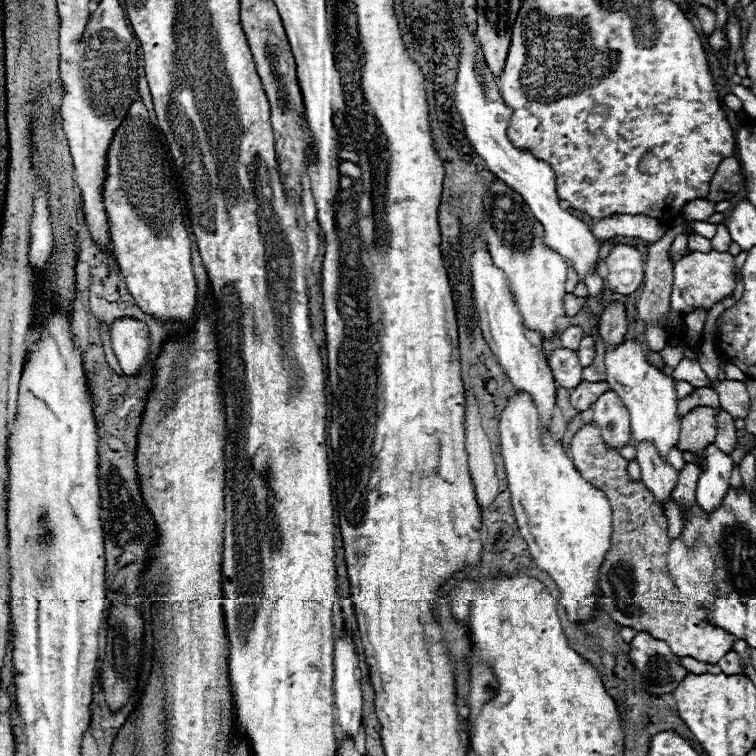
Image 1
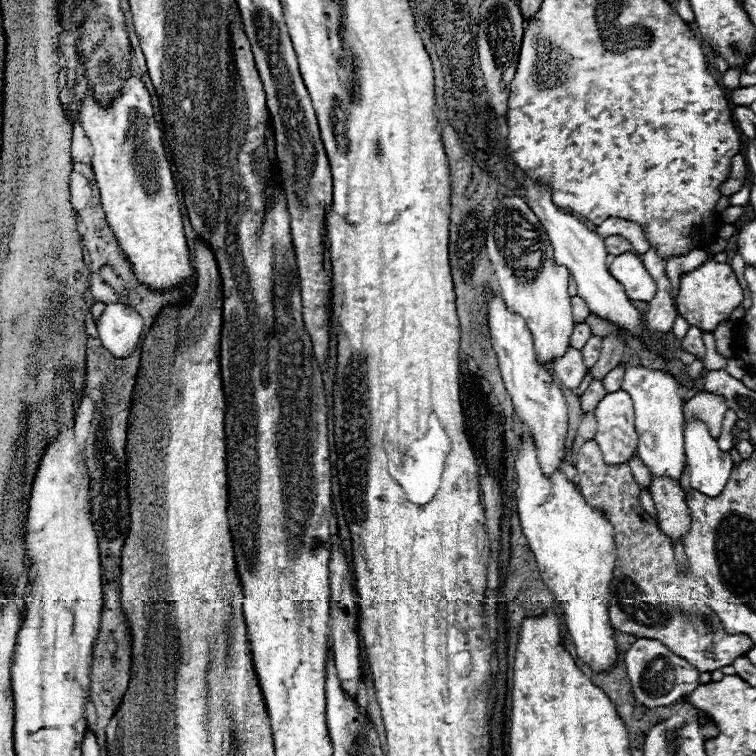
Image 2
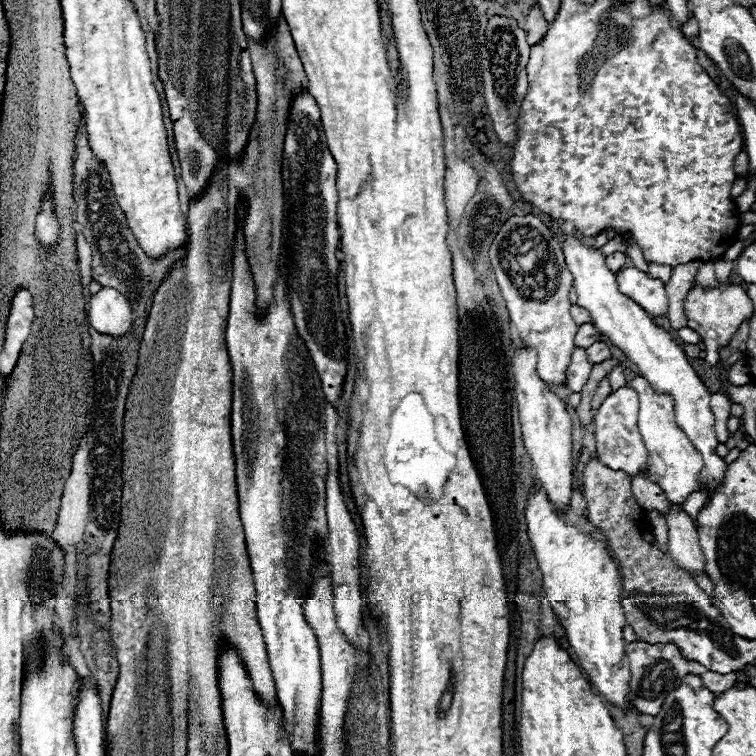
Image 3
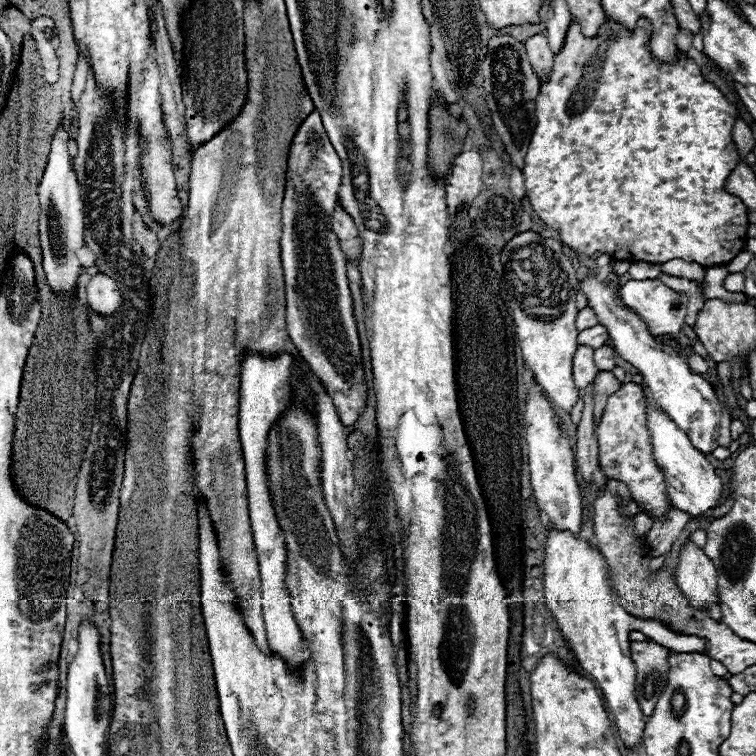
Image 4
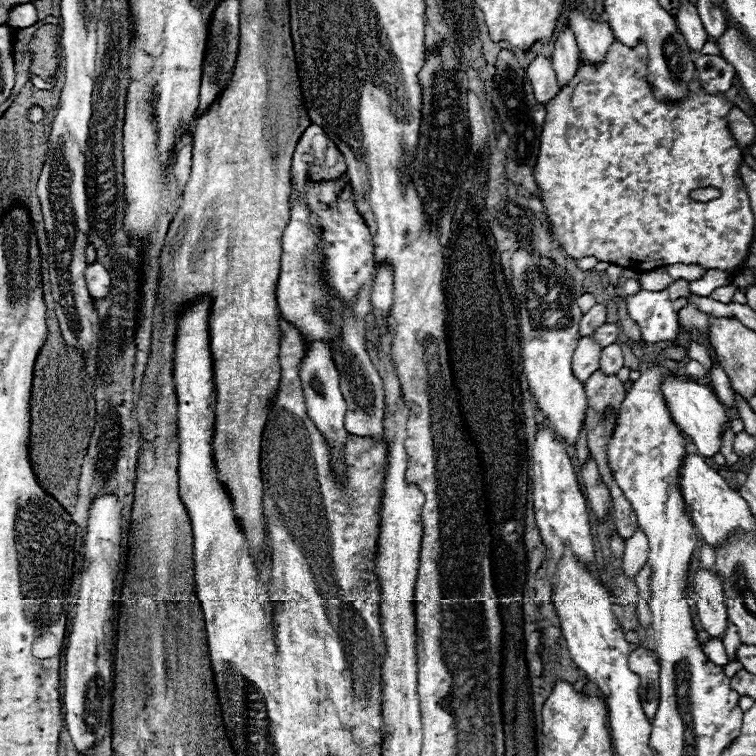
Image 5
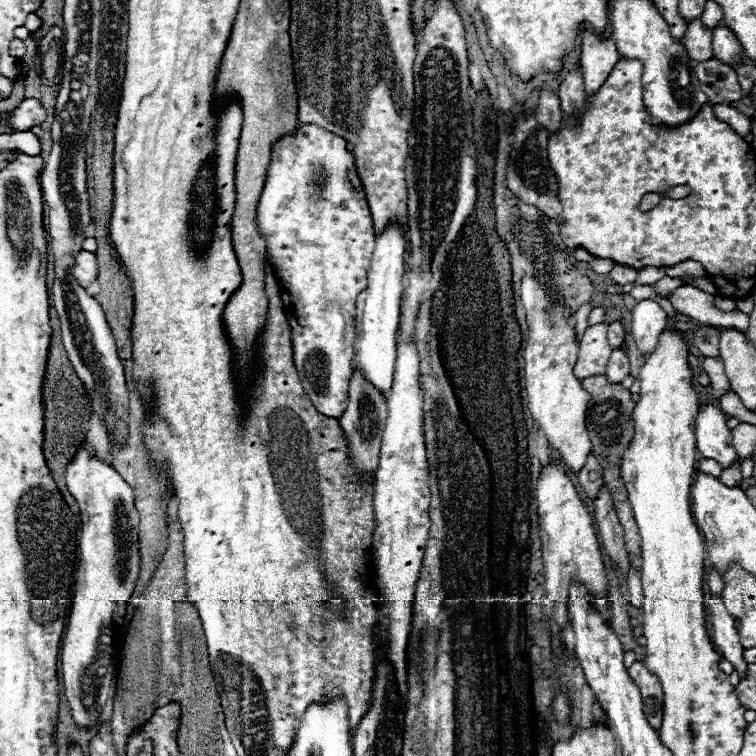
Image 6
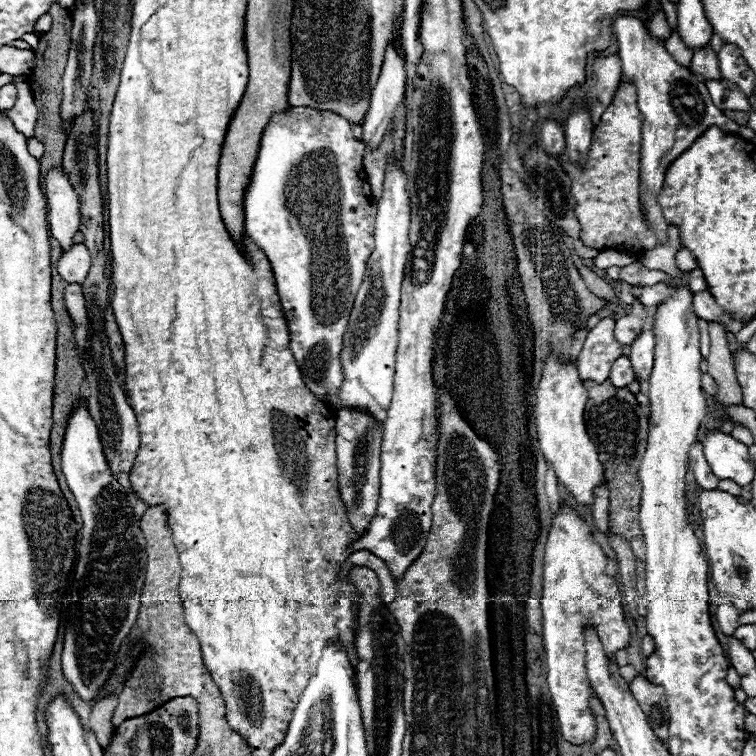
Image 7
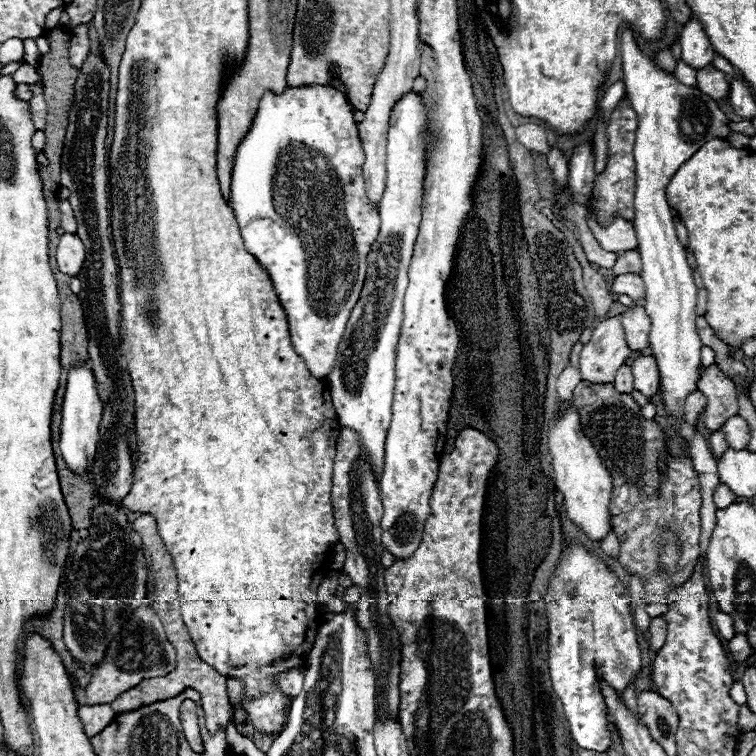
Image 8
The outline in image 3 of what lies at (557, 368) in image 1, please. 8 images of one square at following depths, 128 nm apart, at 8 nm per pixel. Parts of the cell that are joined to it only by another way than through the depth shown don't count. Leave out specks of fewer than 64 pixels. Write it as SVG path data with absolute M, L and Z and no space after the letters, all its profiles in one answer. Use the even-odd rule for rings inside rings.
M576 348L572 352L570 366L566 370L566 388L570 388L572 392L580 392L590 376L590 370L592 370L592 364L586 358L586 350Z

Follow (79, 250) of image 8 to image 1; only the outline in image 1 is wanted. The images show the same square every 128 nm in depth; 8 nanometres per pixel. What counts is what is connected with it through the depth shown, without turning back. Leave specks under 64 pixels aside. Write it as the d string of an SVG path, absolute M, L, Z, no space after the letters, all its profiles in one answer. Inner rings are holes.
M122 318L110 326L112 350L126 376L136 376L148 364L152 342L148 326L140 320Z

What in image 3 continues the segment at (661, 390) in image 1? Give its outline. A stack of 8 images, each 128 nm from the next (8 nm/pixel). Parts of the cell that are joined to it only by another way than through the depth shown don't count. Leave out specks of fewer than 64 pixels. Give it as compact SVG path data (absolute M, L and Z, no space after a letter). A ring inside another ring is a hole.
M636 376L628 382L638 394L640 410L638 410L638 430L644 440L644 448L648 452L648 474L650 478L664 490L670 502L682 504L690 492L704 490L698 484L698 472L702 468L702 458L686 438L686 434L674 422L674 400L670 394L656 394L650 382L642 376Z

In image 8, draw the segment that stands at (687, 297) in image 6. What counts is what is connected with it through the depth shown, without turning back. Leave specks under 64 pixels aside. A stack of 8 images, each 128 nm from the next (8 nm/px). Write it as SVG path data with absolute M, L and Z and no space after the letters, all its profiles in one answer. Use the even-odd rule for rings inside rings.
M638 274L616 276L612 280L610 290L616 292L616 294L630 296L634 302L644 302L644 298L646 298L646 286L644 286L644 282L642 282L642 278Z

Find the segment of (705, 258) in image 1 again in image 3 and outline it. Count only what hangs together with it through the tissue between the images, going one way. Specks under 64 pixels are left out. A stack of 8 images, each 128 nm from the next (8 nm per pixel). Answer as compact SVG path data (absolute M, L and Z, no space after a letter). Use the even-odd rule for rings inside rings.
M720 260L716 264L716 280L720 286L706 288L706 290L702 286L692 286L690 292L686 294L686 300L684 300L684 314L686 314L688 326L702 336L702 342L706 346L706 358L704 360L710 366L718 364L720 346L728 344L730 338L734 336L734 332L738 330L738 326L742 324L742 320L752 316L752 302L750 302L746 290L742 286L732 284L730 276L732 276L732 262Z

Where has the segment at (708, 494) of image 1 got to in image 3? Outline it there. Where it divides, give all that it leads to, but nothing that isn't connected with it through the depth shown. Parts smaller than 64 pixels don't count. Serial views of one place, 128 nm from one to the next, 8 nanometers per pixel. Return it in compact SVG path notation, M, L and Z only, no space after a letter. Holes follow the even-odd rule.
M552 230L554 238L560 238L564 262L566 268L574 274L574 288L578 292L578 304L584 306L590 312L592 324L612 340L638 368L640 374L652 384L656 392L670 392L674 398L674 412L676 412L676 424L680 430L688 436L690 444L696 448L696 452L702 456L702 470L700 470L700 482L710 492L718 490L724 484L724 476L728 470L728 464L724 458L716 454L716 446L720 444L714 434L714 416L710 410L710 394L706 392L706 386L686 360L684 350L672 340L672 336L658 328L654 320L642 310L632 298L620 292L616 274L608 270L606 256L600 248L586 246L580 238L564 234L560 230Z

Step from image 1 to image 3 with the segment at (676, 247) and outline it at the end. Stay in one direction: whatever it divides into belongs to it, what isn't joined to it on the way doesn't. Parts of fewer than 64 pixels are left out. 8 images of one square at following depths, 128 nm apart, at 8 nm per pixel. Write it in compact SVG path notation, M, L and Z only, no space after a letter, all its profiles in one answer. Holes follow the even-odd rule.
M694 260L688 264L678 264L672 268L670 282L666 284L666 294L668 294L668 320L674 330L680 330L686 326L686 316L684 316L684 298L698 274L698 268L702 266L702 260Z

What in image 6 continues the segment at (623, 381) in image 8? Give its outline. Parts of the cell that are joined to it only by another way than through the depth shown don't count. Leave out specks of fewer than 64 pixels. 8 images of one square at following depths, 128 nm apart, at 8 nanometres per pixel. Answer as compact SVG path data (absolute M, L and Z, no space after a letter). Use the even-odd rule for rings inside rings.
M614 348L606 366L606 378L614 384L620 384L628 374L630 374L630 362L626 352L620 348Z

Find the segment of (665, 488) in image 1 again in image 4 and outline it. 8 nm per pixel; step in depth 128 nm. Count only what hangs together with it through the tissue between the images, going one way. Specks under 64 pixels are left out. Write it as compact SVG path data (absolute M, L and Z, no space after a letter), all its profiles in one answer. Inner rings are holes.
M692 542L680 548L676 584L694 606L708 608L718 602L718 574L712 560Z

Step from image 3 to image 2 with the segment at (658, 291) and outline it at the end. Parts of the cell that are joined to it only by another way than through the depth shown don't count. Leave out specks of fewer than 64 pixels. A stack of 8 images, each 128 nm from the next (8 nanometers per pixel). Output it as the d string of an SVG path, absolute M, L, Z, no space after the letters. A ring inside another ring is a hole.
M634 252L618 254L610 266L610 274L616 282L622 284L630 300L650 302L650 298L654 296L654 280L650 278L650 274L646 274L642 260Z

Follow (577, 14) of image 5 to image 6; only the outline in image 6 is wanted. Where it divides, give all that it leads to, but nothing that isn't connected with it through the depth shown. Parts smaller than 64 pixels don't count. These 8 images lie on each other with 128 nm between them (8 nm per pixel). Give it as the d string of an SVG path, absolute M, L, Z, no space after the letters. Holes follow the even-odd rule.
M584 28L580 34L580 64L584 70L584 90L596 92L608 78L618 58L620 54L612 36L598 38L590 28Z

